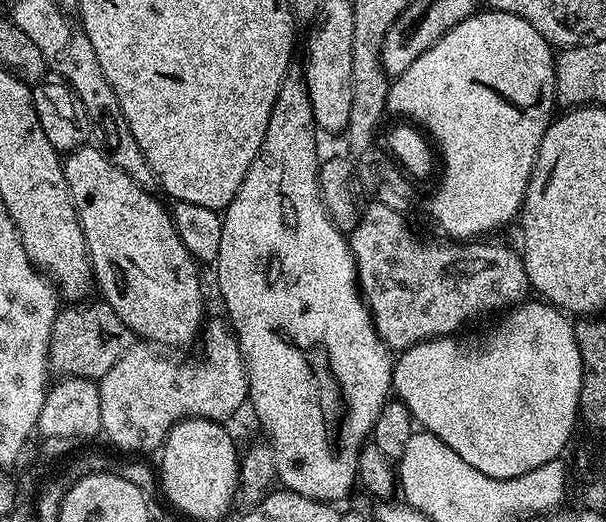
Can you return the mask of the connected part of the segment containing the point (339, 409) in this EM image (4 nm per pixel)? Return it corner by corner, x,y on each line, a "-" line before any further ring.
289,74
281,82
281,90
277,90
277,102
273,102
273,114
269,114
269,126
265,130
265,138
259,147
259,153
255,156
255,161
249,166
249,170
245,174
245,178
241,182
241,190
237,190
237,194
233,198
231,205
222,213
223,225
221,226
221,250
217,254
213,265
215,271
215,280
219,283
219,296
223,299
223,308
226,319
231,325
232,332
239,340
239,349
243,355
245,362
245,370
247,371
247,399
249,401
249,408
255,411
255,416
259,419
259,424
263,427
263,432
267,435
266,443
269,445
271,455
275,461
275,476
277,477
284,489
288,492
296,492
310,500
321,500
324,502
339,502
335,500
343,500
351,492
351,487
356,487
357,477
359,475
359,451
362,450
364,444
368,443
369,437
372,435
372,428
375,420
378,418
379,412
382,410
384,404
389,400
393,392
393,385
391,382
391,369
393,367
393,352
384,344
383,339
377,334
375,329
375,322
371,319
371,312
367,309
367,302
362,292
359,291
359,275
355,269
355,259
351,253
351,245
348,237
339,231
339,228
329,218
329,214
323,205
323,199
319,193
319,166
321,163
321,156
315,153
315,136
317,137
317,129
315,127
315,119
313,118
313,106
309,102
309,94
307,93
307,81
302,75

